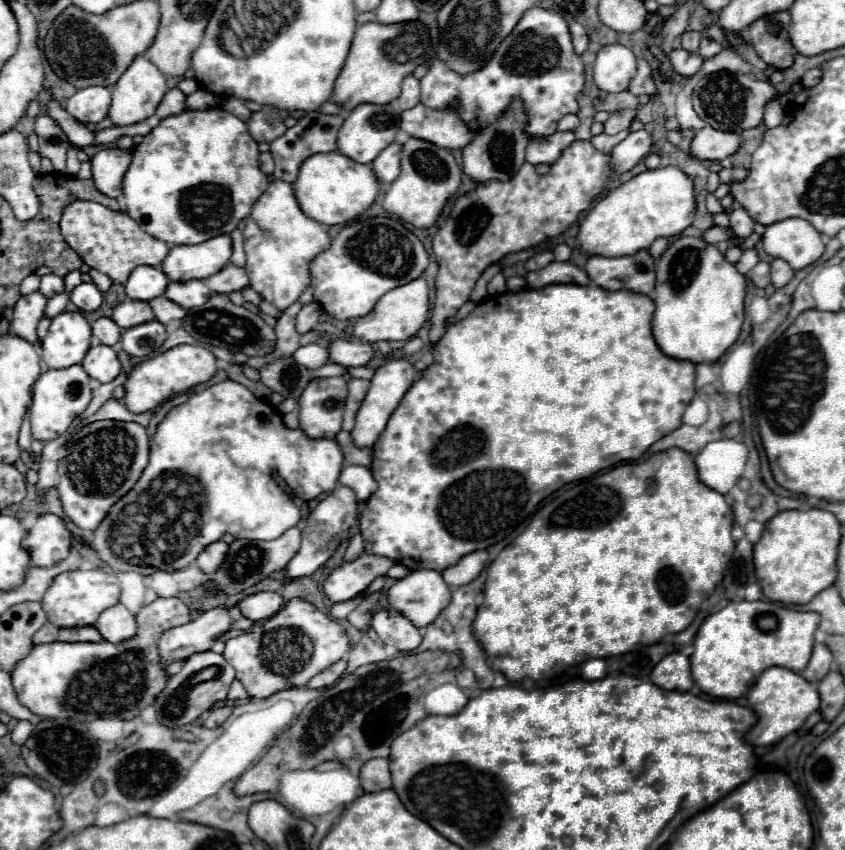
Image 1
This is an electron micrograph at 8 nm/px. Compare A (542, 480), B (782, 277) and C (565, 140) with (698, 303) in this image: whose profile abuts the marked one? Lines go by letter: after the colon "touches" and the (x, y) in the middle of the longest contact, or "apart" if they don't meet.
A: touches (656, 341)
B: apart
C: apart

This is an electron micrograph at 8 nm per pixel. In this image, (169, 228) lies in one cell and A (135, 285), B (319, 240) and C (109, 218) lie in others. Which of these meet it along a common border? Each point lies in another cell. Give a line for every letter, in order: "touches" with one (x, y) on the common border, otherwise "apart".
A: apart
B: touches (255, 202)
C: touches (144, 230)

